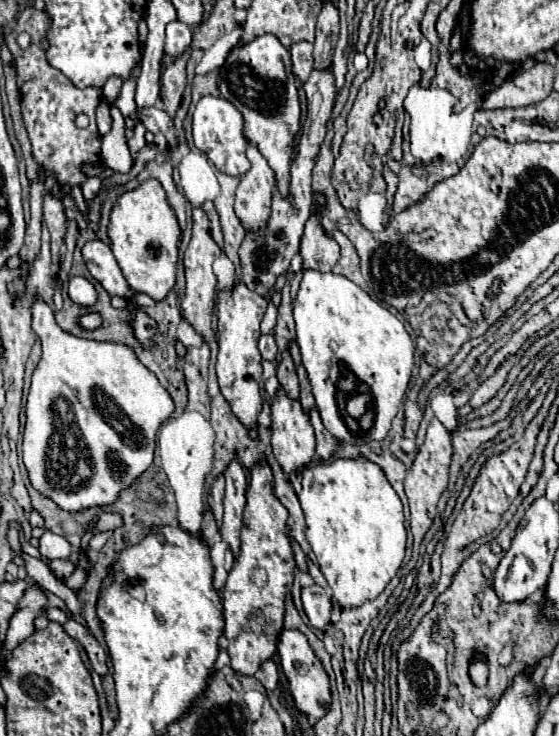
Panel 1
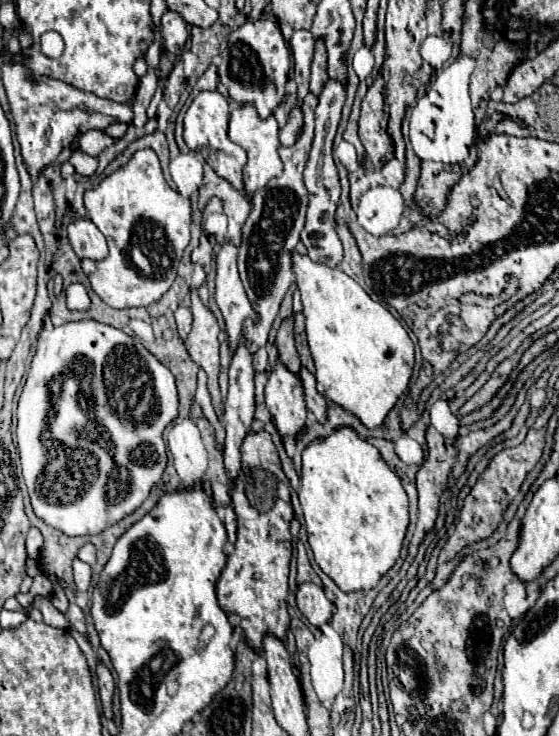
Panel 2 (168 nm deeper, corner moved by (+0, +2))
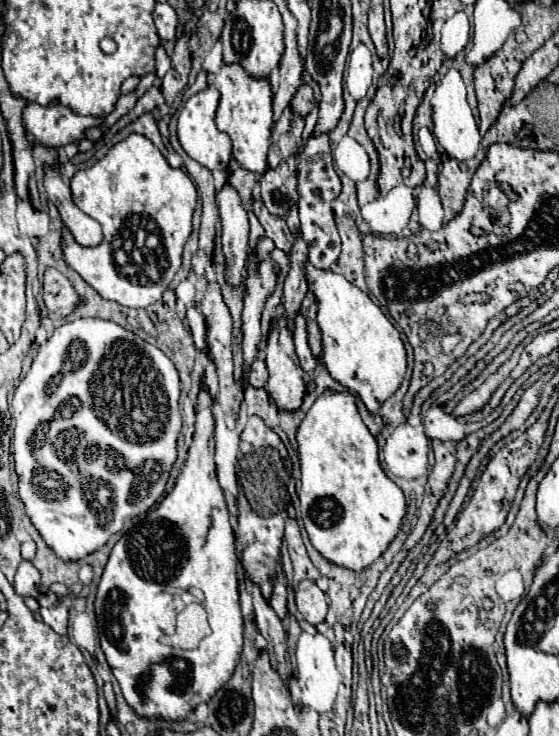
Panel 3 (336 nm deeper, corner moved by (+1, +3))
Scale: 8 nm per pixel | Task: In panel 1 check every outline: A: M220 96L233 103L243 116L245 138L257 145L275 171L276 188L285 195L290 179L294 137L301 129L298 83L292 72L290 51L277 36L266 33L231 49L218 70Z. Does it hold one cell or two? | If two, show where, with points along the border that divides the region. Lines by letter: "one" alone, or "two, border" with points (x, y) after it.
A: one

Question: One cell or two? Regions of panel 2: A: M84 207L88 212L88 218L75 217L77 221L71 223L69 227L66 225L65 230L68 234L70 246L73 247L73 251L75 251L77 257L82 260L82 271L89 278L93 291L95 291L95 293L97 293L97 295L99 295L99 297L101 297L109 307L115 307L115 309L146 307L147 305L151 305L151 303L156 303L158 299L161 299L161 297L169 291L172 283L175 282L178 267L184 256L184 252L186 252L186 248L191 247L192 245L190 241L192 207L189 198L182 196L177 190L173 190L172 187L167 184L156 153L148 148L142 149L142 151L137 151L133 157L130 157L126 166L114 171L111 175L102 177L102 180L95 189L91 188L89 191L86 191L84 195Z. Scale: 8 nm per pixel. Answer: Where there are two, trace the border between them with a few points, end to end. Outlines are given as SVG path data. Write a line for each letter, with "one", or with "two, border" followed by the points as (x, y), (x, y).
A: two, border (87, 218), (100, 230), (106, 241), (108, 254), (101, 260), (81, 259)

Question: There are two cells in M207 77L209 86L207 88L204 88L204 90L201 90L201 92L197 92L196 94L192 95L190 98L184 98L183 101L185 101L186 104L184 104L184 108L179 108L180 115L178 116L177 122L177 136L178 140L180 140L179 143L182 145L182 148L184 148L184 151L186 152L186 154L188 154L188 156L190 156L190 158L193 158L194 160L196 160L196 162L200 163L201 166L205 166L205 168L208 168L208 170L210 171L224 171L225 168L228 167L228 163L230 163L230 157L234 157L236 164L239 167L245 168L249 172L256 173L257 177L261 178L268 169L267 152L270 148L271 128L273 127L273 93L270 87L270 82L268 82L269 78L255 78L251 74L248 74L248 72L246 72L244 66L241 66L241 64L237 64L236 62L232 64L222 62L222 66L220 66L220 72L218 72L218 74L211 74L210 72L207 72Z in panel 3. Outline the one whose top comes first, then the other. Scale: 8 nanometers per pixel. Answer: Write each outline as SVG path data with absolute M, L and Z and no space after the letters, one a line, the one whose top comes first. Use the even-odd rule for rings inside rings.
M222 62L220 72L207 72L207 77L208 85L214 86L220 92L215 116L216 127L230 137L236 164L261 178L268 169L267 152L273 127L273 93L269 78L255 78L246 72L244 66L236 62Z
M209 85L201 92L197 92L190 98L184 98L184 108L179 108L179 116L177 122L177 136L184 151L190 158L196 160L201 166L205 166L208 170L224 171L230 163L230 157L233 157L232 142L228 134L222 132L216 127L216 110L220 100L220 92L214 86Z

